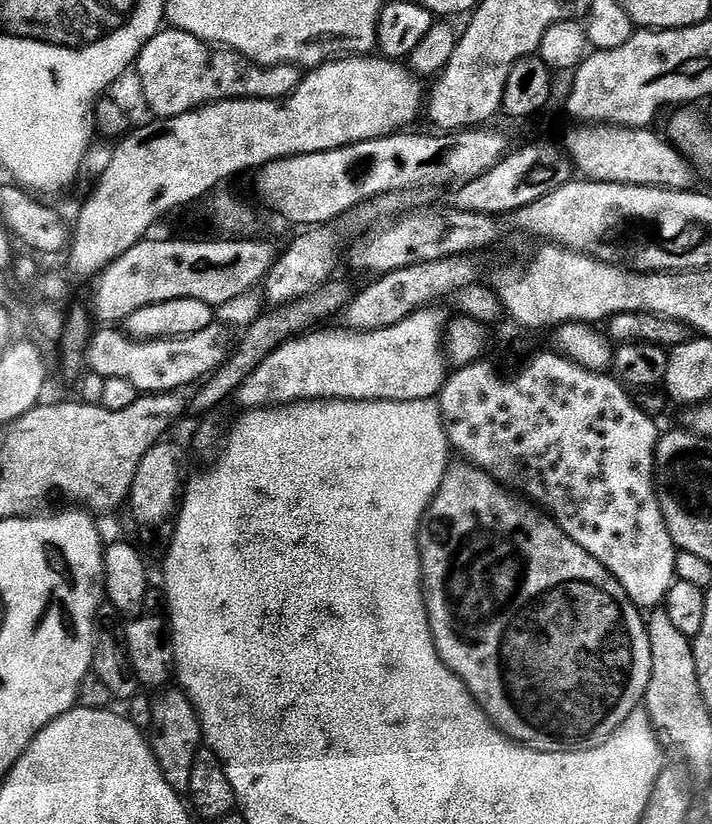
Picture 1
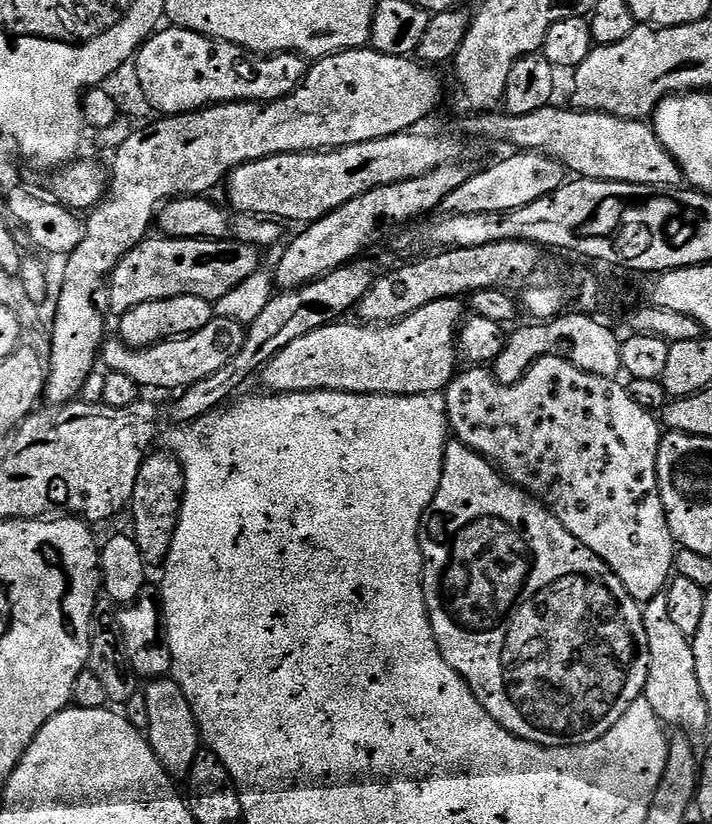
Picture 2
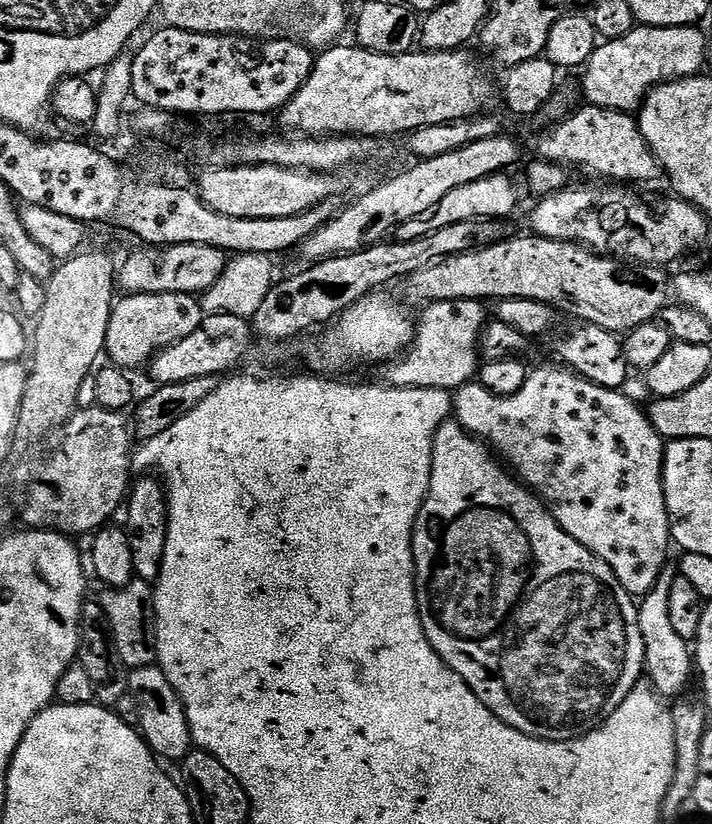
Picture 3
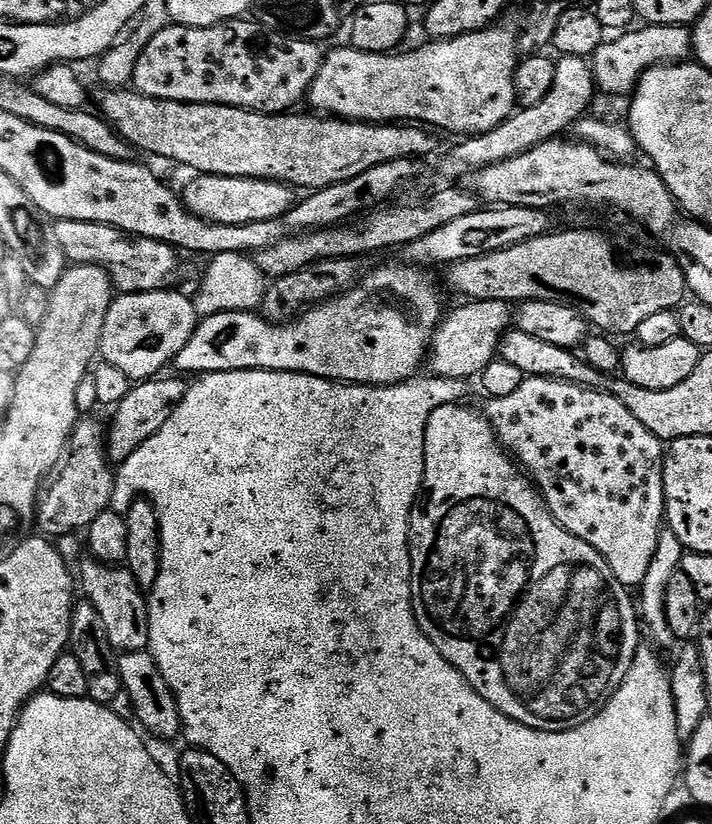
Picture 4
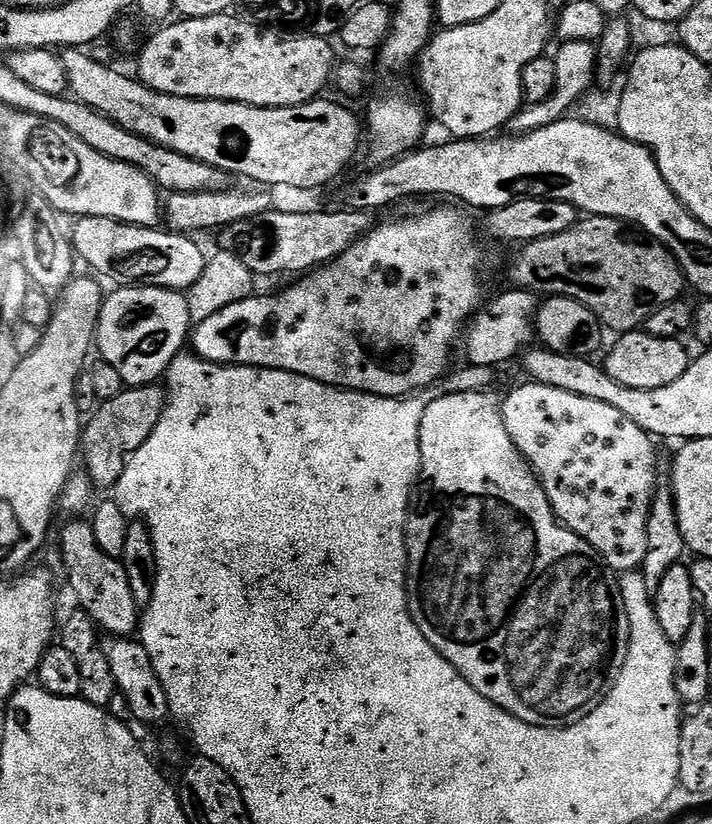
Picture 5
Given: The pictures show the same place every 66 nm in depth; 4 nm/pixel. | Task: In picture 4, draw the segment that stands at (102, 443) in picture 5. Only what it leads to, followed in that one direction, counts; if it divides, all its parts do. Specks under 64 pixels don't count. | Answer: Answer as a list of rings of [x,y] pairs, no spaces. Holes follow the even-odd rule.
[[[160,376],[133,385],[130,394],[111,413],[112,425],[109,423],[106,428],[106,451],[113,465],[123,464],[130,454],[134,454],[134,450],[138,450],[138,446],[142,446],[142,442],[154,438],[154,434],[166,426],[166,418],[170,418],[170,414],[185,397],[187,381],[178,376],[166,377]]]

